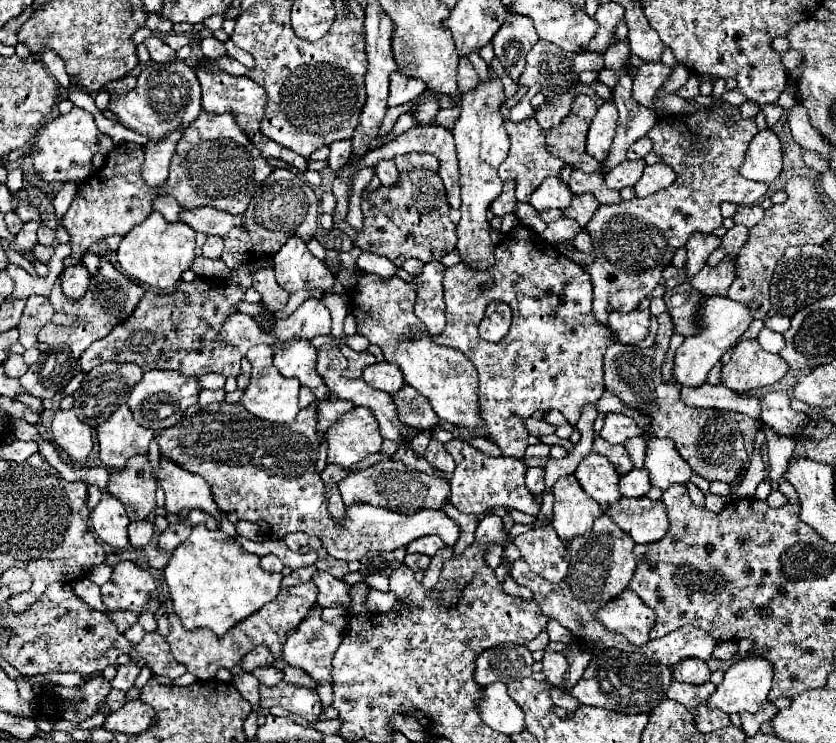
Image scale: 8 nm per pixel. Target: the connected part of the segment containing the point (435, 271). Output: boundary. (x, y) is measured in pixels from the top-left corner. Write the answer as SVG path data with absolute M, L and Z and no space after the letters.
M430 261L422 267L420 273L414 275L414 289L416 289L416 317L426 325L430 335L438 335L446 327L444 319L444 297L442 297L442 279L444 279L444 265L440 261Z

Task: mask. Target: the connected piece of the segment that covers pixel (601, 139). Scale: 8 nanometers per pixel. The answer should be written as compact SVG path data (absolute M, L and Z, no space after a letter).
M606 101L598 109L598 113L596 113L596 117L592 119L592 125L590 125L588 145L586 145L588 155L596 157L598 161L604 161L608 157L608 149L612 145L616 123L618 123L616 105L612 101Z

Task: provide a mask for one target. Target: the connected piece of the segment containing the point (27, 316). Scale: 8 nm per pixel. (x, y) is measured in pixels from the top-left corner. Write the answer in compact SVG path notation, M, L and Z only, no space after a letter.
M32 295L26 299L26 309L22 313L22 319L18 323L18 331L20 331L20 343L30 349L36 345L36 337L38 337L38 331L52 319L54 311L52 311L52 305L48 303L46 297L38 297L38 295Z

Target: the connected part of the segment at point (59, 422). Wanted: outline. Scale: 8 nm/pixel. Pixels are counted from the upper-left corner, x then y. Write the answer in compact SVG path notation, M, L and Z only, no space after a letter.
M58 411L52 421L54 443L66 451L74 463L84 463L92 451L92 429L86 423L80 423L76 413Z

